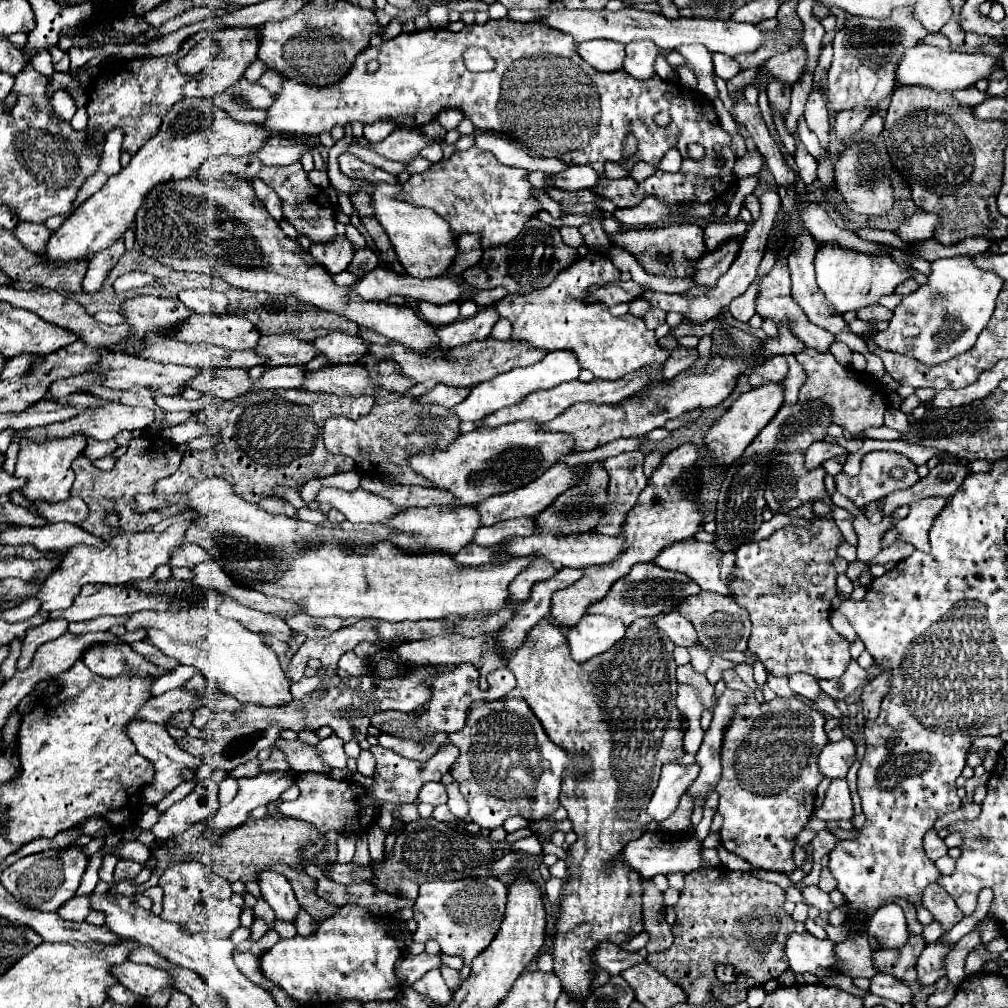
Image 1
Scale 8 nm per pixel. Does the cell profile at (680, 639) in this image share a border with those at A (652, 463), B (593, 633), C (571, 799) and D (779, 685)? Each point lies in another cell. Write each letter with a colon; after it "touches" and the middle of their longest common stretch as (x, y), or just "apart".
A: apart
B: apart
C: touches (664, 632)
D: apart

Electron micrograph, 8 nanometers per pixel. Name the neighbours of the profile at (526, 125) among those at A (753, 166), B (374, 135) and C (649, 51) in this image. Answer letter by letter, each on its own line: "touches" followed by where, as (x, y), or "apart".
A: touches (733, 170)
B: touches (381, 119)
C: touches (637, 77)

